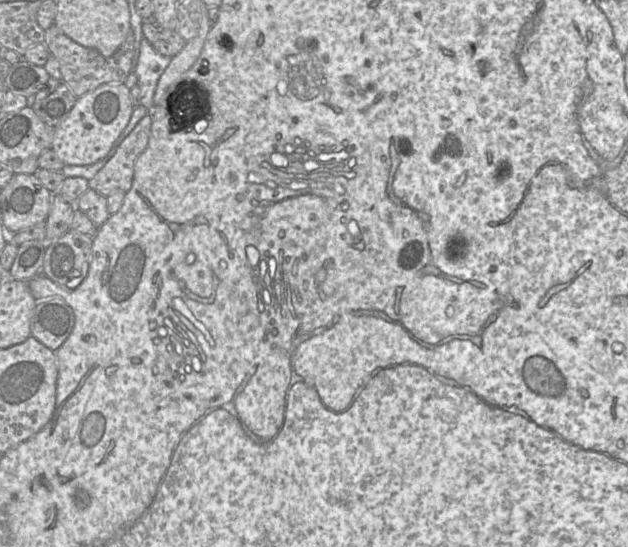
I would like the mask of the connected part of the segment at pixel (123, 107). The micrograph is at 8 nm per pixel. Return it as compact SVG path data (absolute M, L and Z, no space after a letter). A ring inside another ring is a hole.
M107 83L79 97L68 117L55 127L51 150L65 166L91 165L105 158L127 127L136 106L130 89L122 83Z

